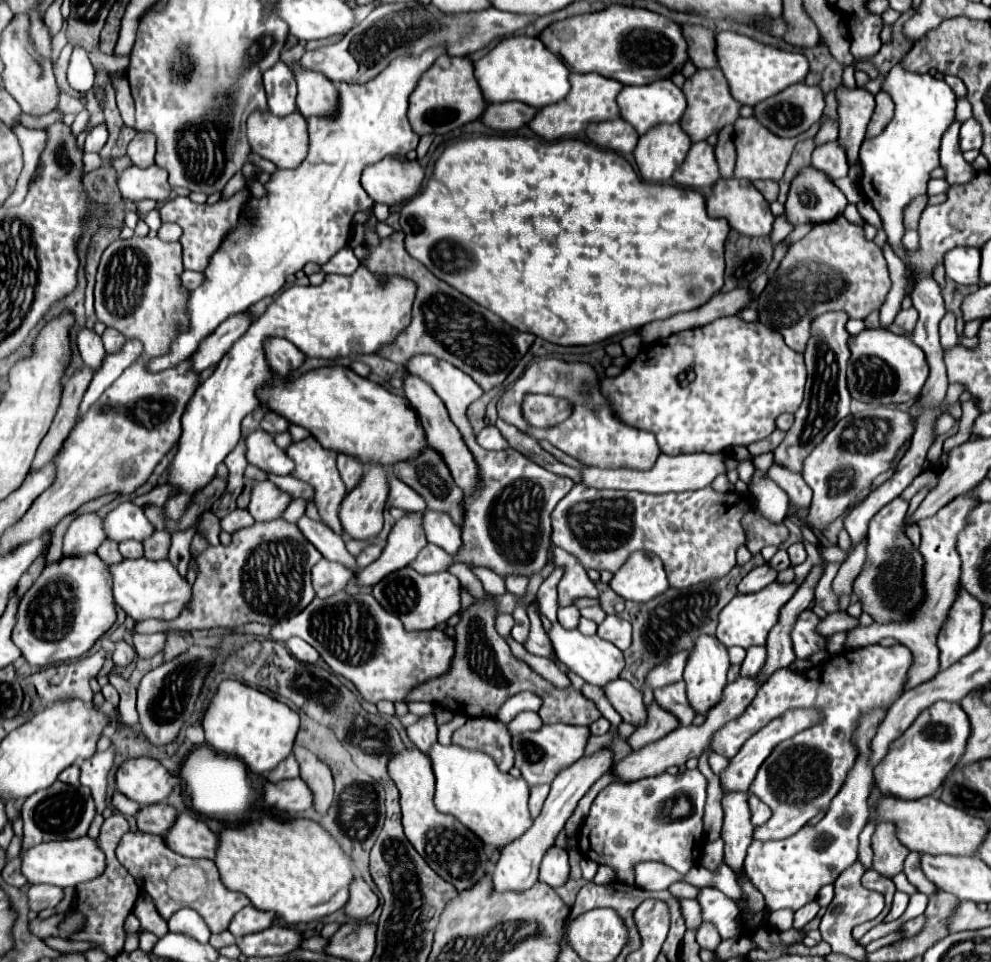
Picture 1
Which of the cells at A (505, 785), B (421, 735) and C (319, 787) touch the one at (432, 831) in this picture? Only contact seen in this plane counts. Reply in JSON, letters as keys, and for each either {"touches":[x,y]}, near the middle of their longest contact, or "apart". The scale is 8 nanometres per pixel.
{"A":{"touches":[450,813]},"B":{"touches":[419,750]},"C":"apart"}

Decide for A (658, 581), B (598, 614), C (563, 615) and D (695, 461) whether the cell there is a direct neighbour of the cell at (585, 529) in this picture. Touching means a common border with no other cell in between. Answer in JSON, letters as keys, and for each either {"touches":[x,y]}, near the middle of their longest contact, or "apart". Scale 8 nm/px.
{"A":{"touches":[654,554]},"B":"apart","C":"apart","D":{"touches":[643,492]}}

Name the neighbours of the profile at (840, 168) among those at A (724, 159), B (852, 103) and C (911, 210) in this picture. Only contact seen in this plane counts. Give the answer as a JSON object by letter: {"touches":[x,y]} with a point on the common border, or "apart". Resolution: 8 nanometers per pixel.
{"A":"apart","B":{"touches":[845,151]},"C":"apart"}

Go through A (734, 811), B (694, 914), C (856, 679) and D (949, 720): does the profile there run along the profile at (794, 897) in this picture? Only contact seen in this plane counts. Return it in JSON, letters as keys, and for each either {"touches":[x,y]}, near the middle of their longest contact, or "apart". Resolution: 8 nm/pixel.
{"A":{"touches":[745,855]},"B":"apart","C":{"touches":[856,751]},"D":{"touches":[872,776]}}

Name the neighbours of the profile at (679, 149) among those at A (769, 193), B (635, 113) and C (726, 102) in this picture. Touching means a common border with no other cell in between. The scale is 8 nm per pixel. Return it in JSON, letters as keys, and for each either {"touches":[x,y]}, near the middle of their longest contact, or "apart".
{"A":"apart","B":{"touches":[657,124]},"C":{"touches":[685,132]}}

